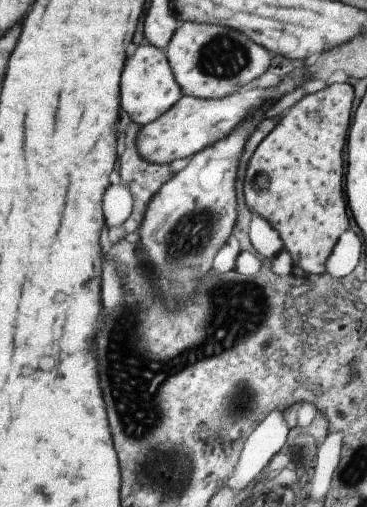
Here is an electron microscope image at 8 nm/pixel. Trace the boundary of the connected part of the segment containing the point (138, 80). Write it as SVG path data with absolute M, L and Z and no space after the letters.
M148 42L138 44L136 50L124 64L120 76L120 108L130 116L132 122L145 125L157 119L169 106L182 96L171 71L163 49L152 46Z

